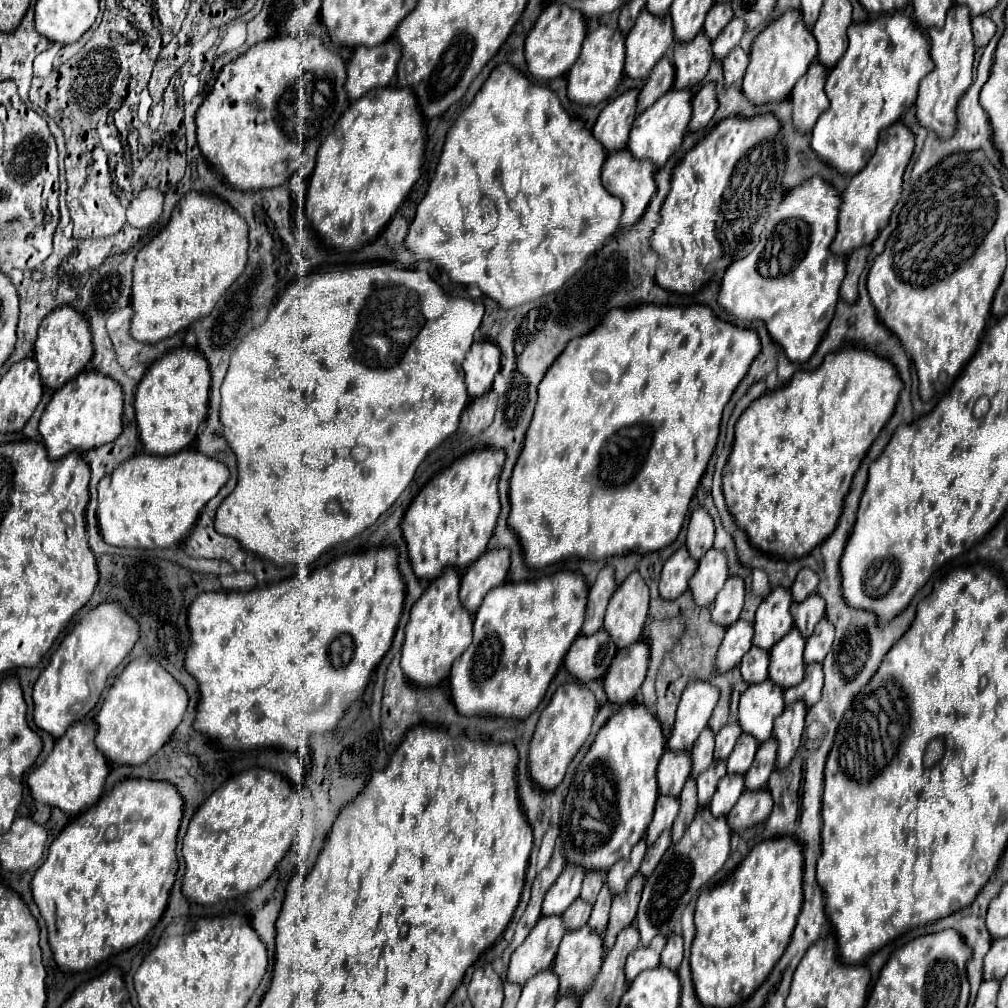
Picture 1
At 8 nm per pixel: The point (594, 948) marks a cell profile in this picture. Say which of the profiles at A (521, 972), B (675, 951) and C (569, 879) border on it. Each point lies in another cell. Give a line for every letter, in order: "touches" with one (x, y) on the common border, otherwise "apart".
A: touches (558, 948)
B: apart
C: apart

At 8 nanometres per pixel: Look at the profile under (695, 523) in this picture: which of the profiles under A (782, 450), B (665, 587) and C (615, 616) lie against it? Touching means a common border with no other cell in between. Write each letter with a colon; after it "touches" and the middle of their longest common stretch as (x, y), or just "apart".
A: apart
B: touches (690, 554)
C: apart

